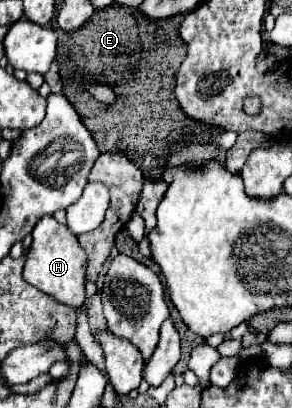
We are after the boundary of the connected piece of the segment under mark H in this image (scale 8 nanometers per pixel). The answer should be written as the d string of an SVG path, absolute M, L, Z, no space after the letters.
M42 216L32 230L32 244L26 252L24 280L36 286L40 292L50 294L58 302L72 308L84 302L84 274L86 274L86 252L80 248L78 238L68 230L66 224L54 220L54 216Z

